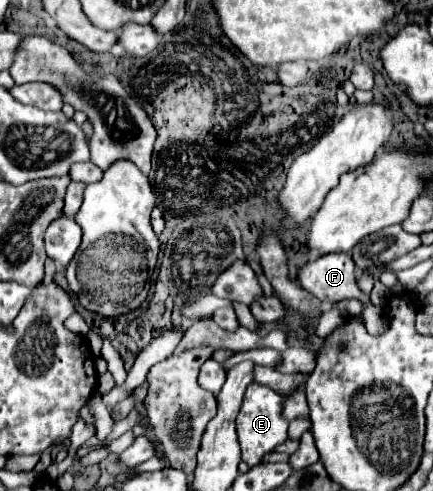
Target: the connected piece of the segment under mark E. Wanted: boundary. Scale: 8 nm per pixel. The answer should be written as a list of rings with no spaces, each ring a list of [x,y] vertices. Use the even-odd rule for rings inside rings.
[[[251,383],[245,391],[245,399],[243,399],[241,411],[237,415],[237,437],[239,437],[243,461],[249,467],[259,465],[263,461],[263,457],[275,449],[275,445],[283,443],[287,439],[287,427],[289,427],[289,421],[283,415],[283,397],[277,395],[269,387]]]

